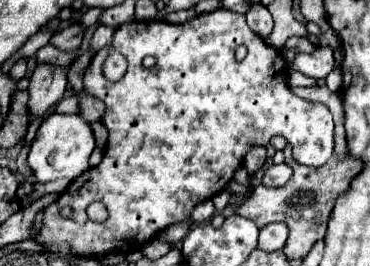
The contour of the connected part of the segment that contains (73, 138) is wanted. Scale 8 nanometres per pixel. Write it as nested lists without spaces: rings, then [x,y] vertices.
[[[49,114],[37,128],[37,134],[33,138],[33,144],[27,156],[27,166],[31,168],[37,182],[51,182],[57,178],[75,180],[89,168],[89,156],[93,148],[95,148],[95,138],[93,138],[91,126],[81,116]]]

